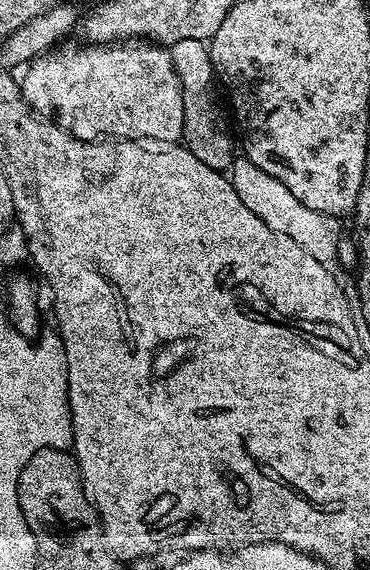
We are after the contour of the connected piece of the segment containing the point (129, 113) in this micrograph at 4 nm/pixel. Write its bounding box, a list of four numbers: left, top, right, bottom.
[21,41,183,145]

